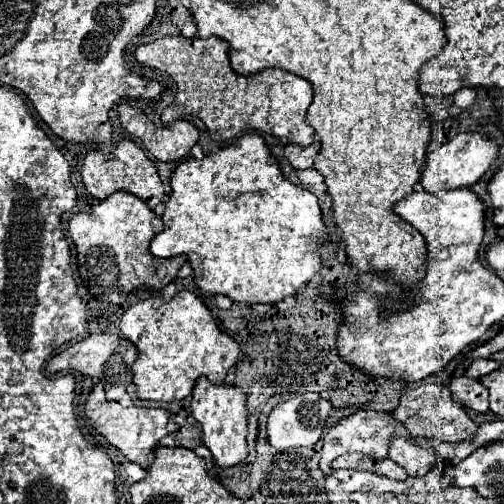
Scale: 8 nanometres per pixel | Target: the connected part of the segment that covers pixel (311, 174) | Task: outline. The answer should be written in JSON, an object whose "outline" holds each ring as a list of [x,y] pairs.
{"outline":[[[312,167],[308,171],[298,171],[298,179],[304,183],[304,185],[314,185],[314,183],[322,183],[322,175]]]}

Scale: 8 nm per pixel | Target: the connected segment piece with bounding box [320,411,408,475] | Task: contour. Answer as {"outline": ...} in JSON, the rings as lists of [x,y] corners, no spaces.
{"outline":[[[356,411],[350,417],[338,421],[324,437],[324,445],[322,445],[322,459],[320,459],[320,469],[330,475],[334,469],[330,467],[334,459],[338,459],[340,455],[352,453],[352,451],[362,451],[364,455],[372,455],[376,459],[386,459],[388,457],[388,437],[392,435],[402,435],[408,437],[406,427],[396,421],[390,413],[382,413],[382,411]]]}

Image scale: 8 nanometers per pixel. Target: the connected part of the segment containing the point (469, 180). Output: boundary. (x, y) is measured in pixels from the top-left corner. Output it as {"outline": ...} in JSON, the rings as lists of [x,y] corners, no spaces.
{"outline":[[[474,131],[460,133],[450,141],[442,143],[436,151],[428,153],[426,165],[422,169],[420,185],[422,189],[432,193],[438,193],[444,189],[456,189],[456,187],[472,187],[498,159],[498,149],[500,147],[488,133],[474,133]]]}

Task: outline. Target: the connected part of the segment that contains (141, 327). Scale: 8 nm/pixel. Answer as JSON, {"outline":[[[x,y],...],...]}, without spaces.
{"outline":[[[186,289],[178,291],[168,303],[162,301],[160,293],[144,291],[122,313],[120,335],[138,347],[138,359],[132,365],[138,397],[162,403],[188,397],[200,375],[206,375],[212,383],[222,383],[240,353],[238,343],[220,331],[204,303]]]}

